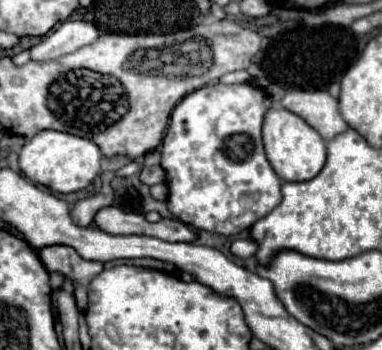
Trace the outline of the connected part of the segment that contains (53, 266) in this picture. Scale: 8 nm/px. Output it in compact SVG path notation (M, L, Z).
M69 246L41 248L41 262L49 272L61 272L75 286L75 300L81 312L87 310L87 286L103 270L103 262L87 262Z

